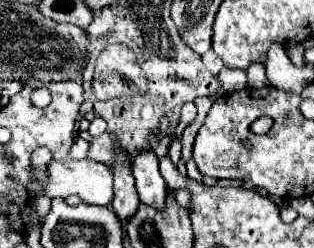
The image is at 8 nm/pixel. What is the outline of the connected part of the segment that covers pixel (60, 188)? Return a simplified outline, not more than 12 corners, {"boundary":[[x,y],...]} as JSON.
{"boundary":[[92,159],[30,167],[28,199],[78,195],[110,207],[112,169]]}

